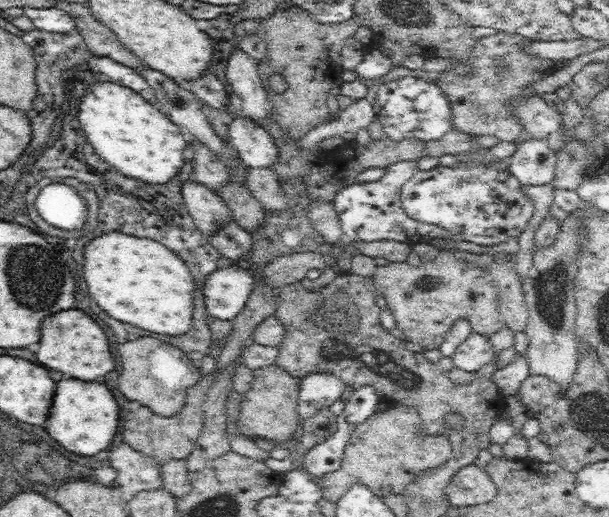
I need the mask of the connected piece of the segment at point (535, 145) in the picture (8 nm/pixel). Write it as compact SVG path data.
M525 137L510 157L510 171L522 185L539 186L553 178L556 150L547 139Z

